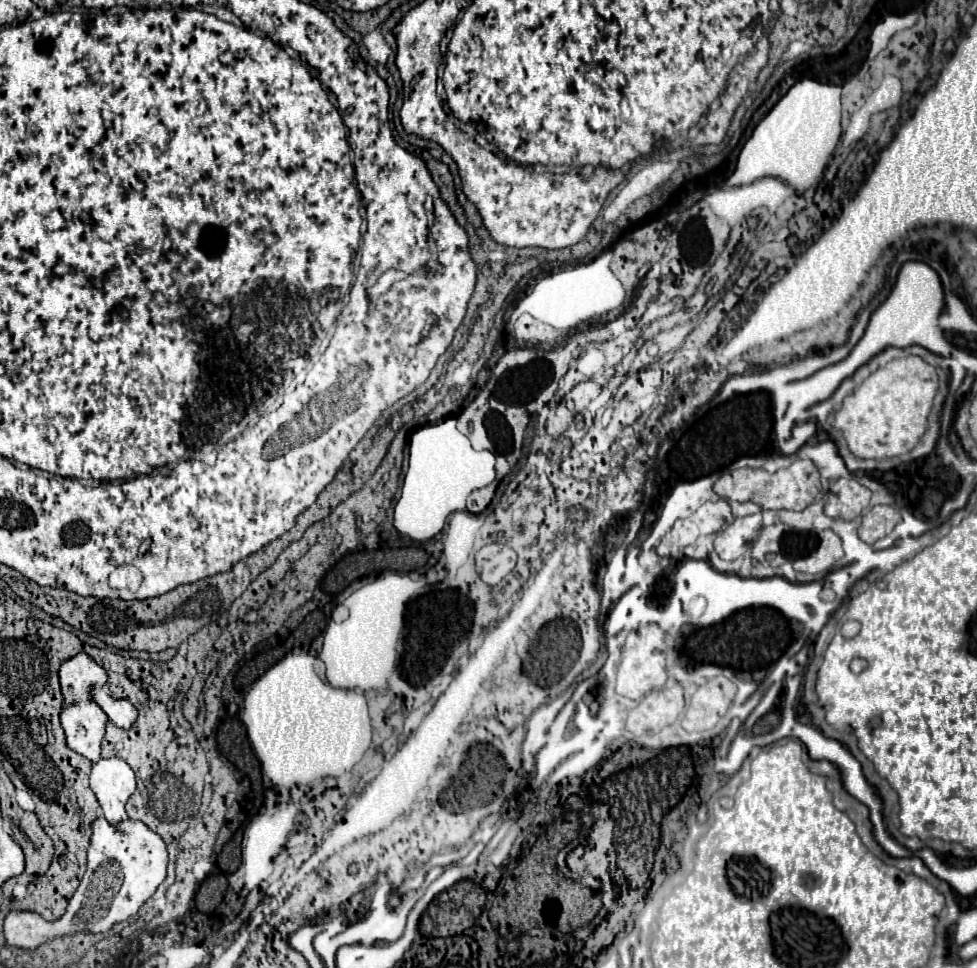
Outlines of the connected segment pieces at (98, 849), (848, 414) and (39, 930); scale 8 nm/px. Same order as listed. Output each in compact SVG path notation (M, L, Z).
M98 816L92 822L88 870L58 924L72 924L72 932L66 934L110 930L116 922L134 916L140 906L156 892L156 888L166 878L166 864L168 852L164 840L144 822L128 818L120 824L110 824L104 816Z
M918 356L896 358L896 360L888 362L884 368L870 374L860 386L856 386L852 390L850 396L844 398L840 410L834 412L832 426L842 432L844 440L848 444L848 450L856 458L884 460L884 458L894 458L894 456L906 454L916 446L916 442L920 440L920 436L924 434L924 430L928 426L928 414L930 414L930 408L932 408L936 388L938 388L938 374L936 374L934 366L926 364Z
M12 910L4 920L4 936L8 944L24 950L34 950L46 940L56 938L54 932L58 932L54 924L30 910Z

